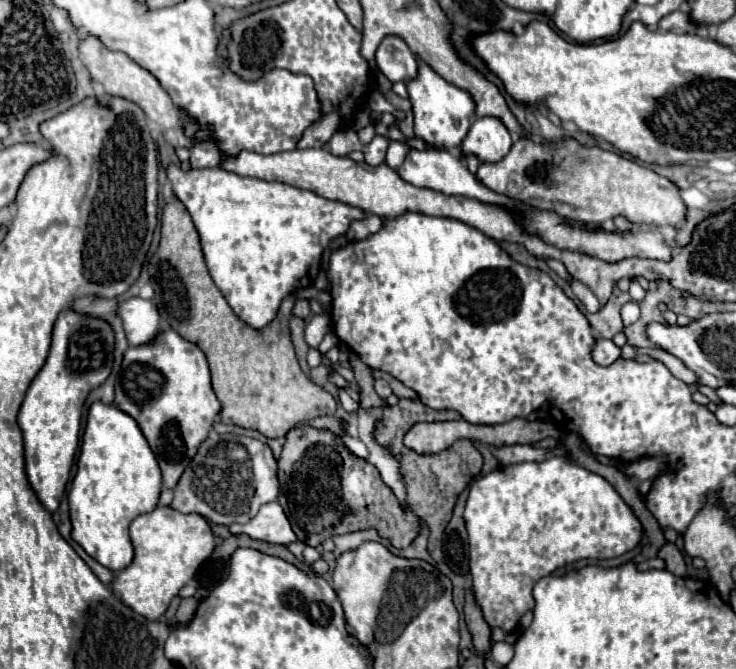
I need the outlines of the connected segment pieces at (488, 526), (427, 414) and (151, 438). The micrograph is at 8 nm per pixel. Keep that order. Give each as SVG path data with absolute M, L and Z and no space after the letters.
M553 457L553 459L547 459L543 463L517 463L517 465L505 465L505 467L499 467L497 471L491 471L489 475L481 477L479 481L475 481L469 489L469 497L467 497L467 505L465 505L465 527L467 527L467 533L469 533L469 567L471 567L471 577L473 577L473 593L475 593L475 599L483 611L483 617L485 621L489 623L489 627L501 627L505 633L511 633L517 629L519 625L519 619L523 617L525 611L533 609L535 601L531 597L531 589L533 585L553 573L555 569L563 567L563 565L569 565L573 561L579 561L579 559L613 559L613 557L619 557L631 549L637 547L639 539L641 539L641 523L639 519L633 515L633 511L625 505L625 501L619 497L619 493L611 487L611 483L607 483L603 477L583 469L581 465L575 465L569 457Z
M399 399L395 407L385 407L383 421L377 429L379 441L403 443L403 435L419 421L447 421L461 419L457 411L435 411L423 405L419 399Z
M171 329L163 331L163 335L149 345L127 349L121 375L115 383L113 405L137 421L163 471L163 485L169 489L177 485L193 453L197 453L201 441L209 437L221 413L203 351Z

